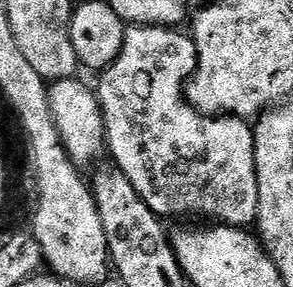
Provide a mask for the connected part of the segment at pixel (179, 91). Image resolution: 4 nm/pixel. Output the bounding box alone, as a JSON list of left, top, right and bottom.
[96,26,258,229]

